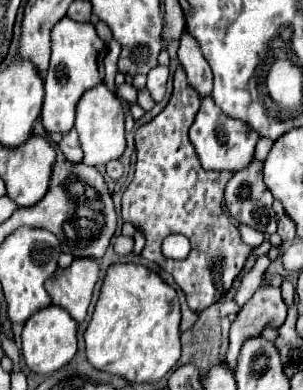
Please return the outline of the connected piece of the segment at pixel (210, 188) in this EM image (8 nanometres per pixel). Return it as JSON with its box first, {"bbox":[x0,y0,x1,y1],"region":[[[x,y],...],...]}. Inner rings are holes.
{"bbox":[121,65,253,313],"region":[[[179,65],[167,107],[135,131],[137,167],[131,185],[123,193],[121,217],[145,231],[147,243],[141,255],[169,271],[185,291],[189,309],[199,313],[217,303],[233,287],[253,247],[241,241],[235,223],[221,209],[223,189],[233,173],[205,171],[189,141],[189,127],[197,111],[199,93],[189,85],[185,69]],[[171,233],[183,233],[191,241],[191,253],[181,261],[167,259],[161,253],[161,241]]]}

